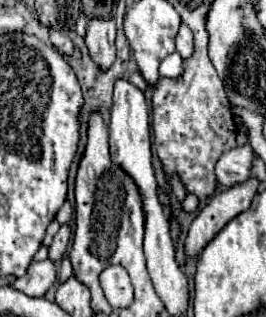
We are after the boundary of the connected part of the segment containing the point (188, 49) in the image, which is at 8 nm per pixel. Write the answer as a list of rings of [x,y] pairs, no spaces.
[[[184,23],[176,35],[176,51],[180,53],[182,59],[188,59],[194,53],[194,39],[192,39],[190,29]]]

